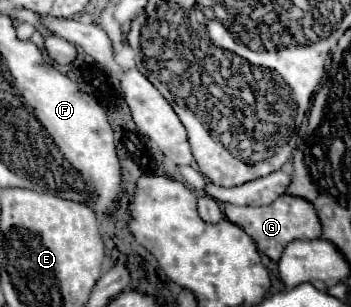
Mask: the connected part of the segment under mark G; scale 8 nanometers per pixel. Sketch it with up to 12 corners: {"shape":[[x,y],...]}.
{"shape":[[281,195],[265,207],[225,205],[273,261],[287,243],[319,239],[307,199]]}

